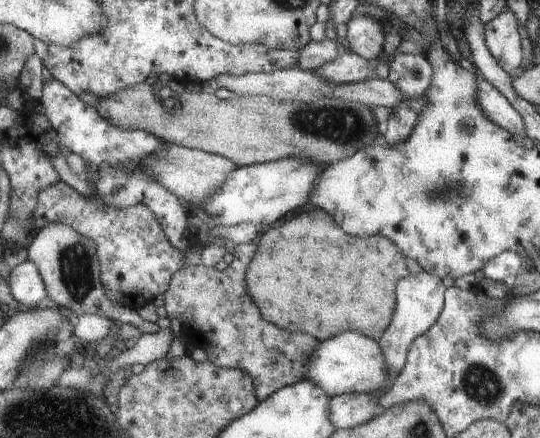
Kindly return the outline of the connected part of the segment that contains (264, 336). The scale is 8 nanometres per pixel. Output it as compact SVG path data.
M255 243L237 244L232 254L232 261L222 270L202 264L180 267L170 279L164 297L163 309L169 318L177 318L180 333L192 348L200 347L206 353L207 360L220 368L237 368L246 371L254 380L255 395L259 401L269 398L274 391L283 386L297 383L306 373L305 363L318 345L312 335L303 332L288 332L283 328L263 319L259 307L247 291L246 271L256 253Z

